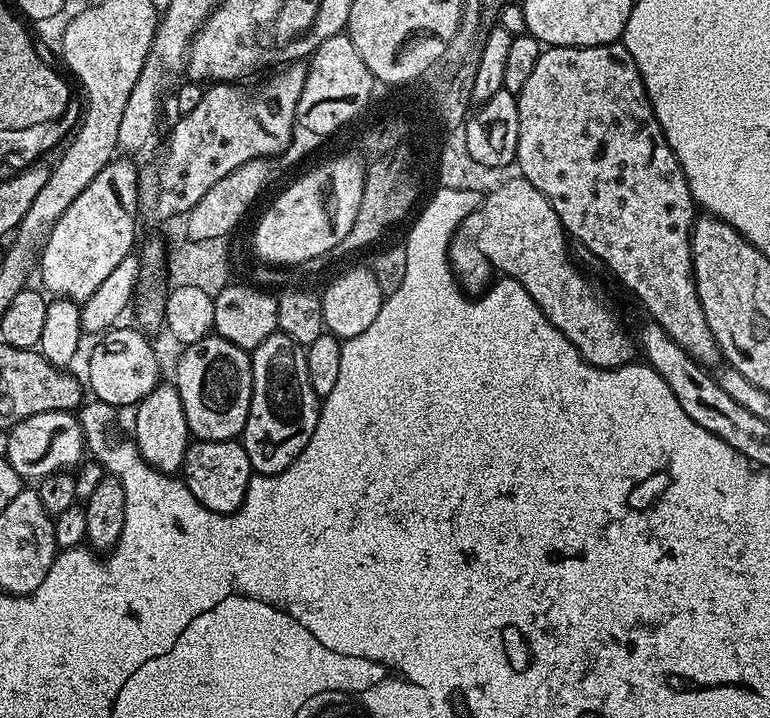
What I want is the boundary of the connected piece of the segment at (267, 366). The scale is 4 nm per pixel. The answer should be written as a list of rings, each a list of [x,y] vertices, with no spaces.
[[[275,331],[251,353],[252,358],[252,401],[242,433],[242,443],[252,463],[253,473],[273,476],[289,468],[302,454],[314,434],[314,426],[320,417],[321,397],[314,394],[310,386],[310,373],[306,370],[305,345],[294,342],[285,332]]]

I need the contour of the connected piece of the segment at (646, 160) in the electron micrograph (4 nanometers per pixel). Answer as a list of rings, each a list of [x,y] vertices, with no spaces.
[[[623,42],[615,44],[599,44],[589,48],[562,48],[559,46],[548,46],[541,51],[537,65],[534,66],[530,79],[526,81],[526,86],[516,96],[516,105],[518,106],[518,150],[516,151],[515,167],[520,167],[519,175],[534,186],[554,206],[554,214],[562,222],[565,233],[573,241],[577,240],[580,244],[585,244],[598,259],[604,260],[604,264],[640,299],[640,304],[649,312],[651,323],[662,326],[682,350],[697,364],[705,366],[719,365],[722,357],[720,347],[716,345],[714,334],[706,322],[706,314],[702,314],[702,302],[698,302],[698,290],[696,289],[696,279],[692,276],[692,251],[690,242],[692,241],[692,226],[694,215],[694,201],[690,194],[690,186],[686,182],[686,174],[674,154],[674,150],[666,142],[662,126],[652,109],[650,98],[644,89],[644,83],[640,77],[638,66],[626,50]]]

